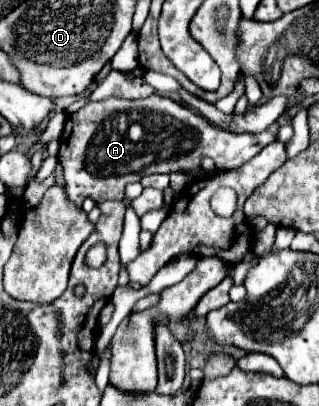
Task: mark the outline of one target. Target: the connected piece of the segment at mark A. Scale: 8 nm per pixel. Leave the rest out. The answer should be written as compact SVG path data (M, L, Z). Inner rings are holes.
M160 94L140 100L112 96L88 102L78 112L70 114L60 136L58 164L64 172L66 198L78 208L82 208L86 198L92 198L94 202L120 200L124 196L124 186L128 182L138 182L144 174L170 174L184 170L198 176L200 160L204 156L210 156L216 162L216 168L240 168L278 138L278 128L278 122L274 122L262 134L224 134L224 130L208 126L200 114ZM144 134L150 134L150 144L138 144Z

